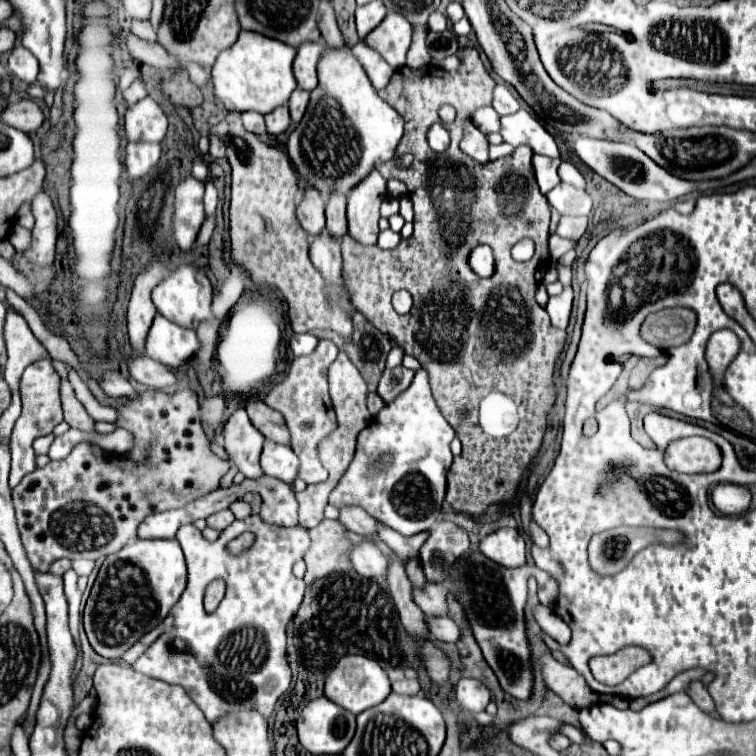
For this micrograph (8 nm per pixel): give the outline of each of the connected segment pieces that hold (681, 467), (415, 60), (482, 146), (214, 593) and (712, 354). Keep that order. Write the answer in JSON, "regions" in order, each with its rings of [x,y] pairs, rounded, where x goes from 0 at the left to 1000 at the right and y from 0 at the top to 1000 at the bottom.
{"regions":[[[[927,577],[901,579],[885,587],[880,598],[880,614],[893,624],[922,627],[922,624],[946,624],[954,616],[951,593]]],[[[549,40],[546,42],[546,58],[538,69],[538,87],[544,90],[557,90],[562,85],[570,82],[567,77],[567,69],[565,69],[565,61],[562,61],[562,42],[560,40]]],[[[623,159],[615,161],[612,167],[612,185],[610,185],[610,198],[623,206],[628,214],[644,214],[644,198],[647,198],[647,188],[642,183],[639,175],[634,175]]],[[[295,767],[279,770],[271,783],[271,807],[282,810],[290,802],[290,796],[295,794],[295,788],[298,788],[298,770]]],[[[951,437],[938,447],[935,455],[935,479],[940,484],[940,492],[951,500],[954,492],[962,487],[962,481],[975,471],[978,466],[978,447],[967,437]]]]}

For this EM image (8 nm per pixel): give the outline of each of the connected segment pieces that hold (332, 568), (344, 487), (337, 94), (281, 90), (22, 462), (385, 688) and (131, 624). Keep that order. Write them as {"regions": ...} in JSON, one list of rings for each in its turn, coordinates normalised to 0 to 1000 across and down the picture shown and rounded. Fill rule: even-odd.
{"regions":[[[[427,688],[422,696],[409,701],[411,722],[403,730],[403,770],[411,772],[438,757],[464,754],[462,728],[464,712],[448,688]]],[[[552,489],[544,511],[530,519],[528,526],[522,526],[517,534],[509,534],[504,545],[483,563],[483,569],[475,571],[472,579],[472,598],[456,627],[451,630],[448,640],[435,656],[435,667],[451,672],[451,669],[478,669],[491,680],[496,688],[517,696],[533,709],[546,709],[554,704],[565,704],[583,683],[583,664],[589,659],[589,630],[599,611],[597,601],[597,582],[602,579],[602,569],[594,563],[594,558],[581,545],[567,511],[565,492]],[[515,601],[517,611],[515,616],[504,619],[504,603]]],[[[433,63],[419,95],[422,114],[411,122],[411,135],[401,159],[382,177],[380,201],[396,233],[425,254],[425,259],[435,262],[443,254],[459,259],[499,217],[520,212],[522,196],[533,180],[533,156],[499,127],[480,87],[459,63]]],[[[319,40],[313,56],[290,71],[279,90],[284,130],[298,140],[298,146],[337,146],[343,151],[361,148],[366,140],[380,138],[385,122],[393,116],[393,106],[388,101],[390,71],[393,63],[385,63],[382,58],[340,42]]],[[[49,476],[33,487],[28,497],[28,532],[30,532],[30,542],[15,574],[15,630],[12,630],[15,646],[20,646],[33,627],[49,619],[46,598],[41,593],[44,582],[52,577],[67,574],[70,566],[83,558],[83,542],[81,542],[81,529],[78,529],[78,495],[73,492],[65,476]]],[[[454,868],[438,886],[438,894],[433,894],[430,899],[430,921],[435,926],[443,926],[443,931],[448,931],[451,937],[459,937],[470,944],[478,944],[480,939],[504,931],[515,918],[517,905],[509,886],[493,870],[485,868]]],[[[184,712],[176,720],[168,720],[165,725],[160,725],[155,733],[147,733],[131,754],[131,762],[120,778],[112,812],[110,812],[112,836],[123,860],[139,870],[157,870],[189,839],[194,839],[197,833],[202,833],[208,825],[218,820],[226,802],[242,786],[245,770],[247,770],[247,751],[245,751],[245,738],[242,738],[234,712],[226,712],[226,714],[187,714]]]]}

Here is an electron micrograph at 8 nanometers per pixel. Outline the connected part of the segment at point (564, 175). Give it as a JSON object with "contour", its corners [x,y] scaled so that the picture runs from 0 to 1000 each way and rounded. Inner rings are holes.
{"contour":[[[742,214],[738,222],[738,230],[742,241],[755,243],[759,249],[774,249],[774,235],[765,222],[761,222],[755,214]]]}

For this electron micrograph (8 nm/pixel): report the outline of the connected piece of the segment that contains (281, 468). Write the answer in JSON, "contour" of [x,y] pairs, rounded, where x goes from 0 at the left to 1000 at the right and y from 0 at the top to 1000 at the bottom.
{"contour":[[[353,582],[345,598],[345,619],[353,630],[369,632],[374,638],[388,638],[393,630],[396,606],[380,587]]]}

